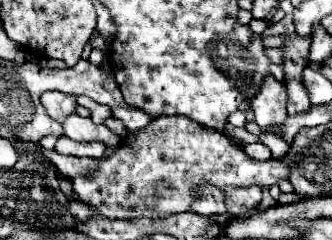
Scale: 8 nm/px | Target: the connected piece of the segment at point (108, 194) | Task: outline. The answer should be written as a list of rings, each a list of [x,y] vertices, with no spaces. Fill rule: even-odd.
[[[161,116],[151,122],[149,130],[135,130],[123,138],[119,150],[103,160],[95,162],[91,158],[63,156],[55,150],[39,148],[41,154],[65,176],[73,176],[73,188],[81,202],[91,206],[97,214],[107,218],[135,218],[148,216],[163,218],[179,212],[187,212],[195,200],[195,186],[203,182],[211,182],[225,190],[227,186],[271,186],[279,180],[287,180],[287,166],[283,160],[267,160],[257,162],[249,158],[243,148],[227,138],[223,132],[211,130],[207,126],[199,126],[189,118],[179,116]],[[73,166],[77,170],[73,172]],[[95,168],[95,170],[87,170]]]

